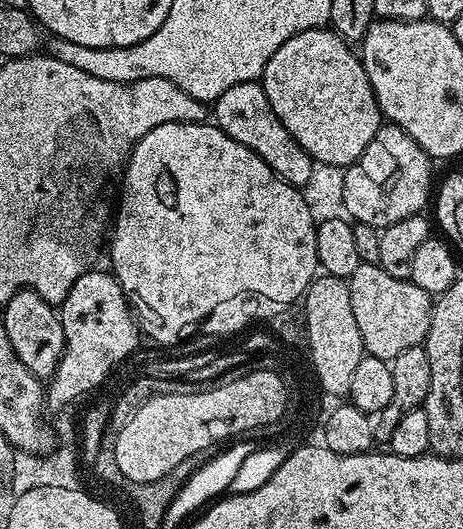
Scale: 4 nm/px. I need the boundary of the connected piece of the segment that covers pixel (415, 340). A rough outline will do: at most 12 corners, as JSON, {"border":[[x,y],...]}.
{"border":[[362,263],[347,280],[368,356],[425,344],[434,298]]}

